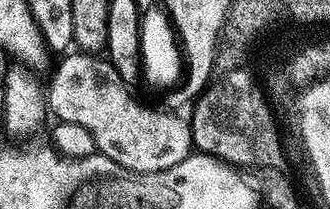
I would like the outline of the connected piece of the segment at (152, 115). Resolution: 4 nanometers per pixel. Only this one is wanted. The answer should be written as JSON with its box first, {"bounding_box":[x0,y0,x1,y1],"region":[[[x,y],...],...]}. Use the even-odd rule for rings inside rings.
{"bounding_box":[47,50,193,174],"region":[[[75,50],[62,58],[47,86],[48,111],[58,121],[83,124],[95,136],[101,154],[140,174],[165,171],[189,157],[193,138],[186,117],[140,104],[104,57]]]}

